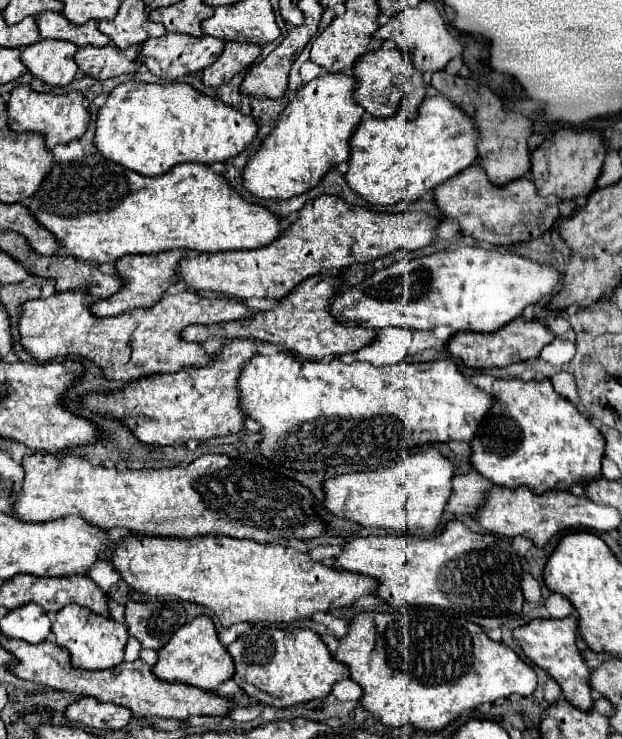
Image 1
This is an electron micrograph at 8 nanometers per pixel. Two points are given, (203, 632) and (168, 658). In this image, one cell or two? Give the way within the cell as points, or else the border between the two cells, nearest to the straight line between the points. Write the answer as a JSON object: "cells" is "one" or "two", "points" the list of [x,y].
{"cells":"one","points":[[196,642]]}

